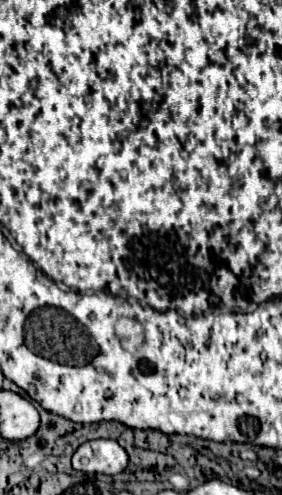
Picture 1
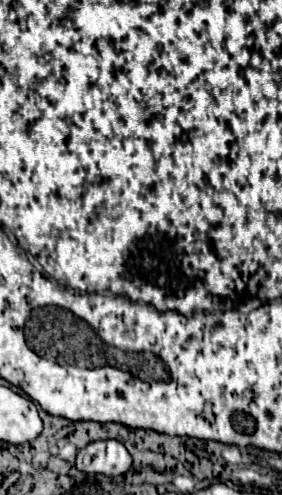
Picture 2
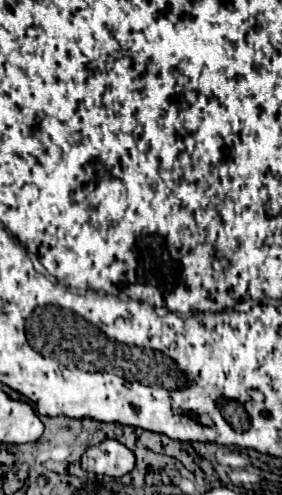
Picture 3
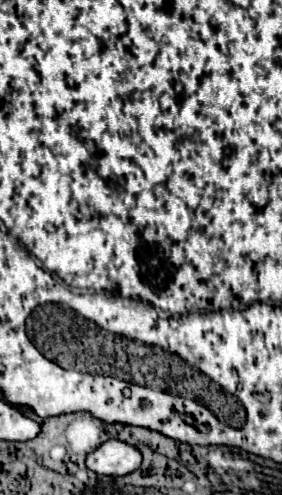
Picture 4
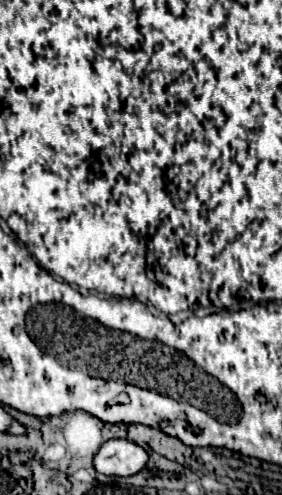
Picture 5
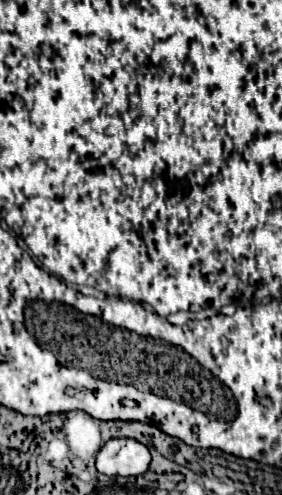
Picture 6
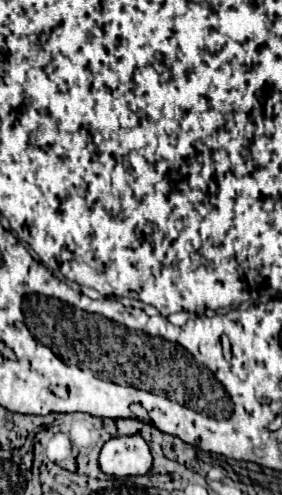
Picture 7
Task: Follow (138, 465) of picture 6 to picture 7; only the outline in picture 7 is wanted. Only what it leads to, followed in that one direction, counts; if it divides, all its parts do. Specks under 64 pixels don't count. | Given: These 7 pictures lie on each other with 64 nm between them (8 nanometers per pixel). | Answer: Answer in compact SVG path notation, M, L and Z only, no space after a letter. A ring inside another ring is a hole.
M142 436L110 438L100 452L100 468L110 476L144 476L152 468L152 454Z

